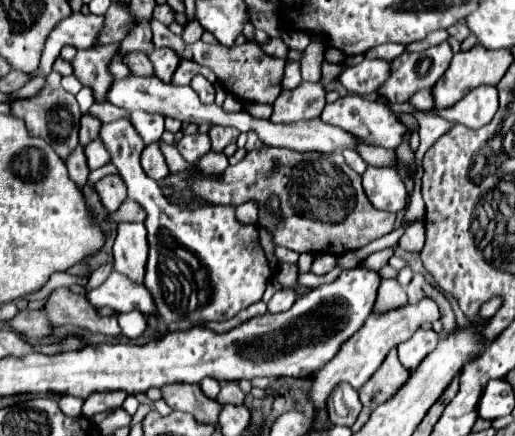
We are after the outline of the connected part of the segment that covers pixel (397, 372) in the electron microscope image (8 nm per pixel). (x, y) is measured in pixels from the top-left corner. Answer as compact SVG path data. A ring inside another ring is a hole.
M390 350L382 366L358 390L362 406L368 406L370 410L378 408L382 402L386 402L386 398L390 398L390 394L394 394L394 390L398 390L398 386L402 386L402 382L406 382L406 374L410 374L410 370L398 362L396 350Z

